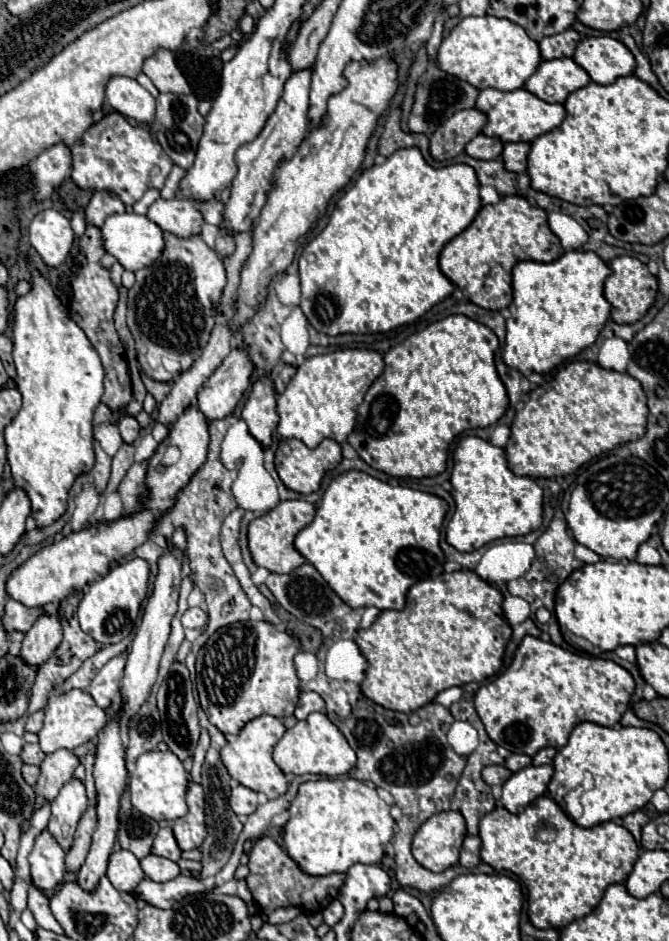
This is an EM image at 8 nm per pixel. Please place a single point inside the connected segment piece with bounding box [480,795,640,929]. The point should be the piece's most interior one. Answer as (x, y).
(566, 868)

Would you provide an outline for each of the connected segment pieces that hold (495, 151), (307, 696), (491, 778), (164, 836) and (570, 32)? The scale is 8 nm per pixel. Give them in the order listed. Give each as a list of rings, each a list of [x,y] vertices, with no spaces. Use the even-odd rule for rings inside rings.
[[[484,133],[476,135],[468,145],[466,145],[466,153],[474,159],[498,159],[502,155],[504,149],[504,141],[498,137],[488,137]]]
[[[302,691],[294,715],[298,719],[306,719],[310,713],[324,711],[324,709],[326,709],[326,703],[324,703],[324,699],[318,693],[314,693],[314,691]]]
[[[488,765],[482,769],[482,777],[488,785],[504,785],[510,779],[512,771],[506,765]]]
[[[172,827],[160,829],[160,833],[158,833],[156,839],[154,839],[152,853],[154,853],[154,855],[160,855],[160,857],[166,857],[166,859],[172,859],[172,861],[178,861],[178,859],[180,859],[182,849],[178,847],[178,843],[176,843],[176,839],[174,839]]]
[[[566,29],[558,35],[550,35],[544,37],[540,41],[540,51],[542,51],[542,59],[558,59],[558,57],[572,57],[576,51],[578,41],[582,39],[582,35],[574,29]]]

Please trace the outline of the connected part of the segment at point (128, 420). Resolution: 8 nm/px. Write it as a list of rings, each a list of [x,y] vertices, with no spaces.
[[[124,415],[118,421],[118,431],[120,431],[124,443],[134,443],[138,439],[138,435],[140,435],[140,425],[138,425],[138,421],[134,417]]]

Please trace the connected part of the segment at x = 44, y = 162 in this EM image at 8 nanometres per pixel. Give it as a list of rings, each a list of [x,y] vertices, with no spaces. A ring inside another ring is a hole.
[[[66,143],[48,147],[30,163],[30,171],[36,173],[36,201],[50,197],[52,191],[70,177],[70,147]]]

